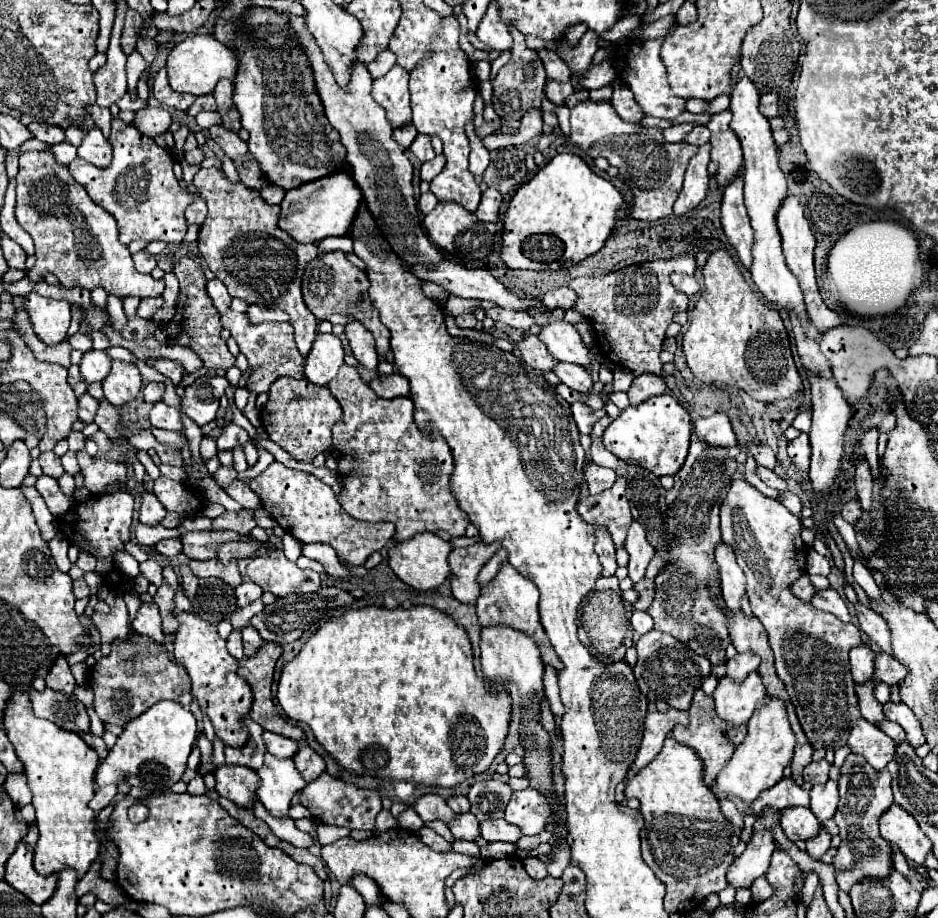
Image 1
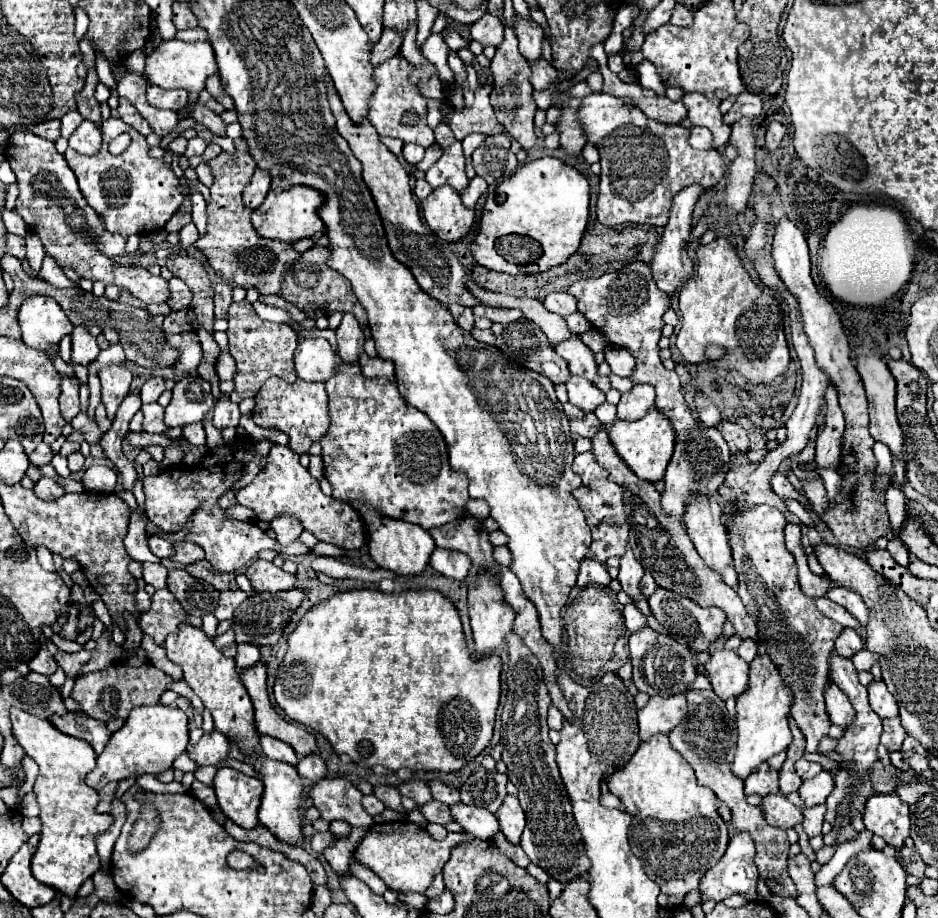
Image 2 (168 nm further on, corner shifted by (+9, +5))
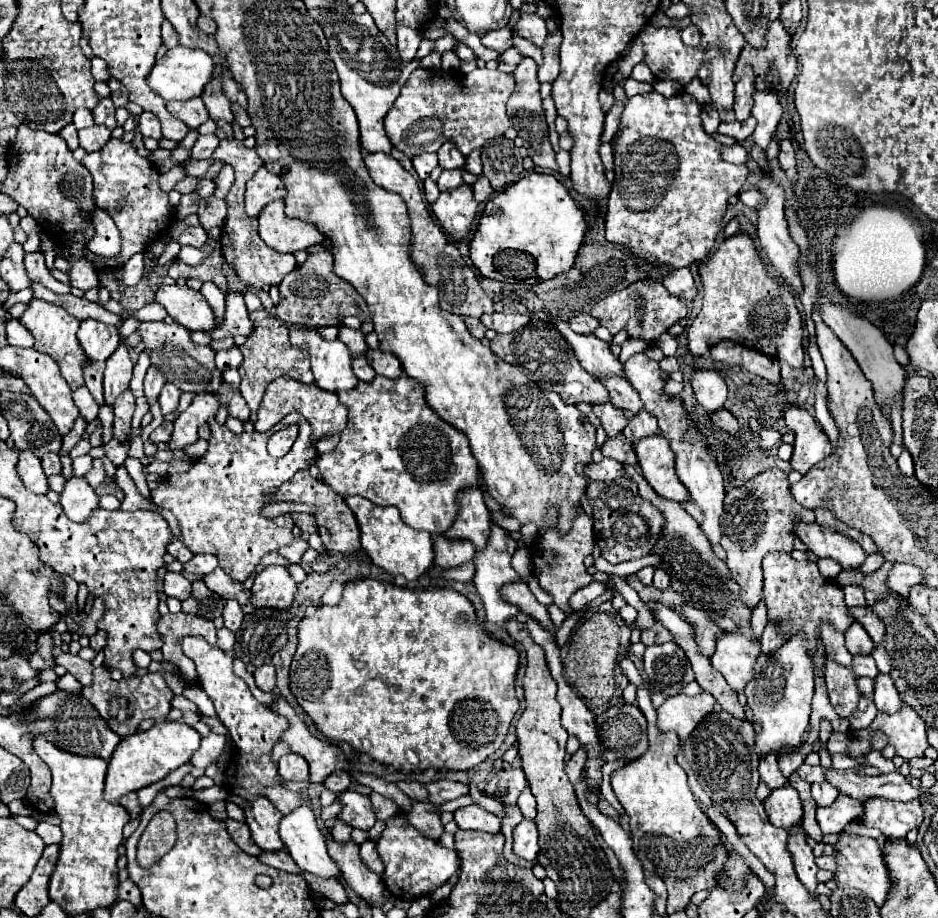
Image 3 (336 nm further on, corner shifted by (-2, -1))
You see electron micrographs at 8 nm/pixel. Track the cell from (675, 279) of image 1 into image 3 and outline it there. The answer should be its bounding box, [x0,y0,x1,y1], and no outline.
[663,268,697,300]

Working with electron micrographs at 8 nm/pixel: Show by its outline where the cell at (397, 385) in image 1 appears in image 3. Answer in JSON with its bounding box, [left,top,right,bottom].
[367,350,403,378]

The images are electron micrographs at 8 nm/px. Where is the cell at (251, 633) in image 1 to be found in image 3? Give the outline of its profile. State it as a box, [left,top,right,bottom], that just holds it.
[253,664,277,692]

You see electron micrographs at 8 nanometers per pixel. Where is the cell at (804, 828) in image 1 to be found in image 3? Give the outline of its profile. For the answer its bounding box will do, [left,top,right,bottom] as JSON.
[763,784,803,828]

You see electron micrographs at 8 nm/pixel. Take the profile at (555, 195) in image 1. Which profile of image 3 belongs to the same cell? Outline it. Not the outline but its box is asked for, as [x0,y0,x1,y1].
[469,174,585,282]

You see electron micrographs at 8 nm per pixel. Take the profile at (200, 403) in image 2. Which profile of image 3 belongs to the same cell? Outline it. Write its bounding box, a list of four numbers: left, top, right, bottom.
[169,394,219,450]

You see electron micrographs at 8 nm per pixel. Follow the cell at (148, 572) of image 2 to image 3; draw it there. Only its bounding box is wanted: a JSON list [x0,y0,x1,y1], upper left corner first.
[163,572,191,600]

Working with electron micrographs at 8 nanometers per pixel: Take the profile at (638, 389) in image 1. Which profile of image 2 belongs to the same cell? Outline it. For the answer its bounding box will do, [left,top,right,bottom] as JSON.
[618,384,656,420]

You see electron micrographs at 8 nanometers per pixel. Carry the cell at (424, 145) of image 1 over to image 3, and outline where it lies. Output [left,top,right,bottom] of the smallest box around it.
[413,154,437,180]

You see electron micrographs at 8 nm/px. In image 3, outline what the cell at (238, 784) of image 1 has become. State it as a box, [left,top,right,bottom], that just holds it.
[245,798,285,850]

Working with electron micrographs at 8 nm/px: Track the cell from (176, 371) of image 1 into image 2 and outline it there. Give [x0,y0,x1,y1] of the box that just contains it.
[166,332,204,372]

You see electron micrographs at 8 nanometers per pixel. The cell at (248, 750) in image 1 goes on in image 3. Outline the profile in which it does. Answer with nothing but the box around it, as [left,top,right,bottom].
[191,732,227,768]

